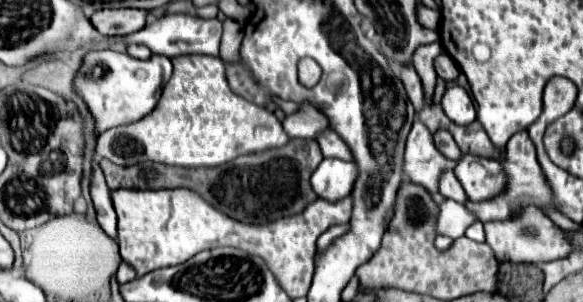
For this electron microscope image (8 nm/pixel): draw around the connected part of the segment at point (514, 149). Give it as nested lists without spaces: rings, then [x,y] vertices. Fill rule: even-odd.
[[[526,130],[514,134],[507,142],[505,147],[506,160],[502,162],[506,176],[508,176],[508,186],[506,192],[500,194],[498,198],[486,200],[486,202],[466,202],[466,208],[470,208],[472,212],[478,214],[480,222],[488,222],[488,220],[510,220],[510,216],[518,216],[518,212],[522,212],[522,208],[526,208],[526,204],[534,204],[536,208],[542,208],[542,212],[546,210],[558,210],[558,206],[554,204],[554,192],[552,188],[546,184],[544,172],[538,164],[536,158],[536,150],[534,144]]]

